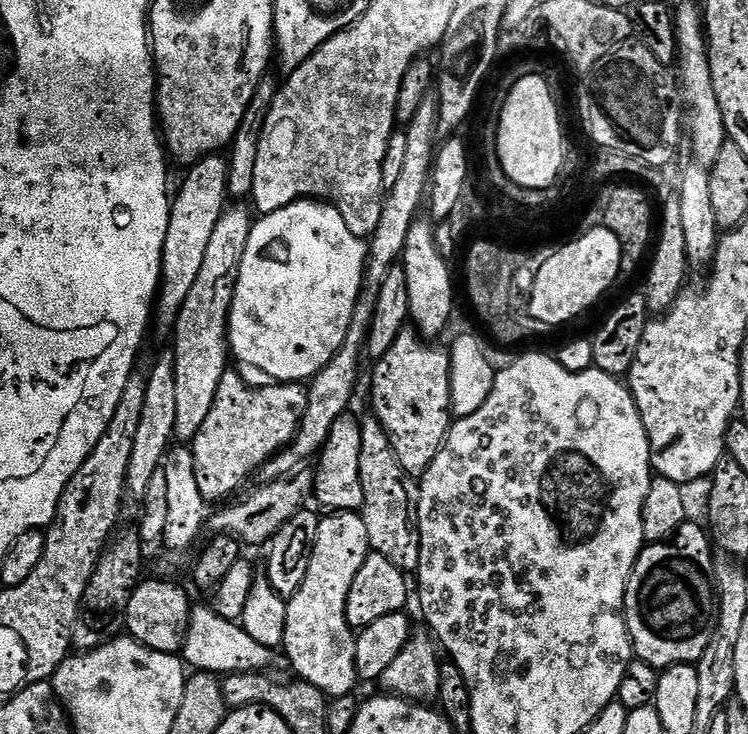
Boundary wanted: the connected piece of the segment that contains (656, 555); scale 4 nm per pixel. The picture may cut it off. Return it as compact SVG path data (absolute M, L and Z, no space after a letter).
M685 522L667 540L649 543L641 550L624 595L624 621L628 623L635 659L645 660L658 670L675 664L695 665L696 661L702 658L702 654L706 654L710 638L714 638L718 611L714 579L714 544L703 523L692 523Z

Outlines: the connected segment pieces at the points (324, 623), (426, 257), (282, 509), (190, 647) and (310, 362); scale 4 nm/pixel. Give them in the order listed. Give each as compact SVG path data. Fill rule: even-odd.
M334 512L325 515L314 538L310 570L306 582L288 600L283 655L299 679L313 684L329 698L346 696L358 684L356 675L357 633L346 618L346 598L354 577L362 570L369 554L368 535L360 512Z
M417 218L410 226L410 234L406 234L402 267L406 274L406 290L410 294L408 314L411 323L421 336L436 338L432 336L442 335L452 316L452 272L448 269L449 261L438 250L433 225L425 220Z
M300 470L300 471L296 472L296 474L294 474L290 477L282 478L281 480L276 480L276 481L270 482L270 483L265 483L265 482L261 483L260 484L261 488L258 488L254 492L250 493L249 496L245 498L245 500L237 499L235 502L232 502L232 503L237 502L237 504L229 503L227 506L224 506L224 507L229 506L229 508L224 508L221 510L221 512L213 511L211 513L211 515L209 515L209 517L206 521L207 531L212 534L227 534L230 536L234 536L234 537L236 537L237 540L240 541L241 545L244 545L244 546L248 546L248 544L261 544L261 546L267 545L269 543L269 541L271 541L273 536L276 535L276 532L278 530L280 530L282 528L282 526L284 526L286 524L286 522L288 522L290 520L290 518L292 518L294 516L294 514L300 512L307 505L307 504L305 504L306 498L308 496L308 499L309 499L309 496L313 493L313 490L315 487L315 477L313 476L313 473L311 471L308 471L308 472L306 472L306 471L307 470Z
M210 606L193 607L182 659L189 669L213 674L264 672L270 666L280 668L286 664L283 655L273 648L262 646L262 642L254 642L254 638L250 638L250 634L246 634L246 630L237 621L222 618Z
M316 198L298 200L294 204L287 204L276 212L261 215L255 221L250 230L250 242L246 242L246 254L242 254L242 266L236 283L236 293L232 299L232 309L228 315L228 347L231 355L236 356L244 364L257 368L260 372L268 375L267 379L272 382L308 382L312 377L320 373L338 354L346 334L350 330L350 322L354 314L354 306L360 297L360 290L364 287L364 273L366 271L366 244L361 237L350 234L350 226L342 218L337 208L327 202L321 202Z

